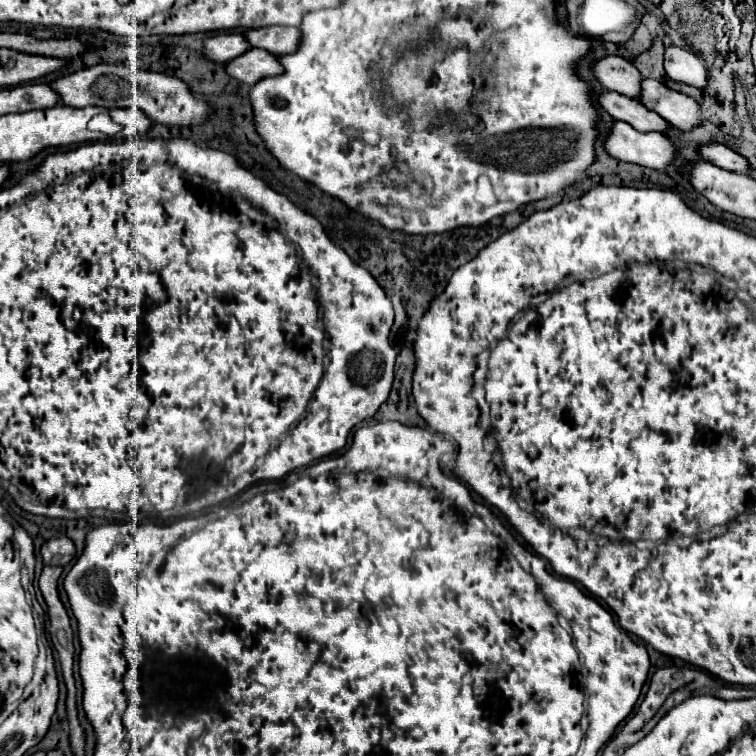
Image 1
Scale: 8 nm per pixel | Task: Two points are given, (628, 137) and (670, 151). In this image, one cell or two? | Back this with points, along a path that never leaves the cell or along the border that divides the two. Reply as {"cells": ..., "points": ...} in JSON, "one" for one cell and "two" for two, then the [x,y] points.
{"cells":"one","points":[[648,145]]}

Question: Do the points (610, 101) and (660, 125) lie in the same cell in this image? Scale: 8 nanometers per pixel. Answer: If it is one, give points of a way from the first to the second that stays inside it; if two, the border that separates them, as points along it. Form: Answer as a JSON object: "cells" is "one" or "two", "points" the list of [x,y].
{"cells":"one","points":[[616,111]]}

